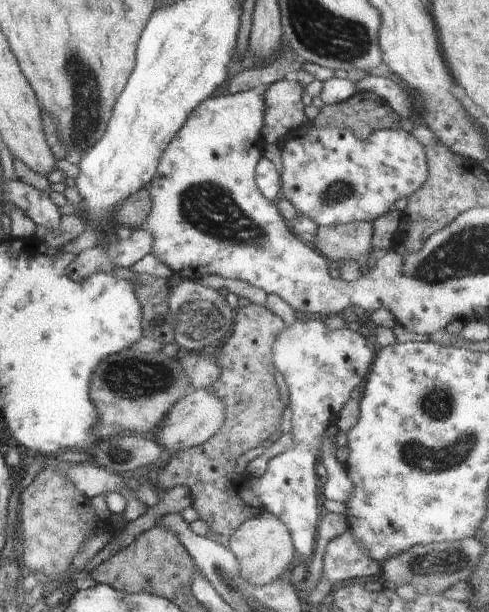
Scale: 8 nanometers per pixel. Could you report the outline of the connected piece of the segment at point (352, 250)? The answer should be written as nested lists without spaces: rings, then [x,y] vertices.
[[[369,221],[318,225],[312,244],[330,263],[351,259],[362,265],[374,257],[371,252],[372,228]]]

